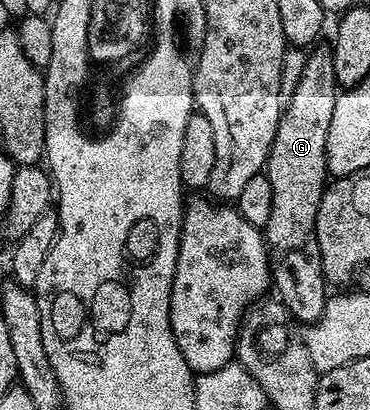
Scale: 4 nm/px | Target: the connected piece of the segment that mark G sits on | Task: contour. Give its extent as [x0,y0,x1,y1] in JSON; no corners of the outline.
[262,46,338,325]

